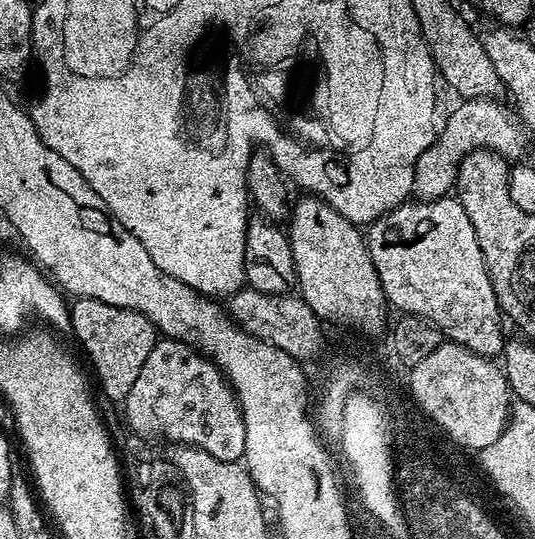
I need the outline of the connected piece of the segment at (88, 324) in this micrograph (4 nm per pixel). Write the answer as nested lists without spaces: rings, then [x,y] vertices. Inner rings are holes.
[[[77,298],[71,304],[73,331],[79,343],[85,347],[93,368],[97,371],[97,380],[101,388],[117,402],[124,401],[125,395],[135,386],[147,354],[157,345],[159,333],[152,322],[135,310],[111,306],[107,302]]]

